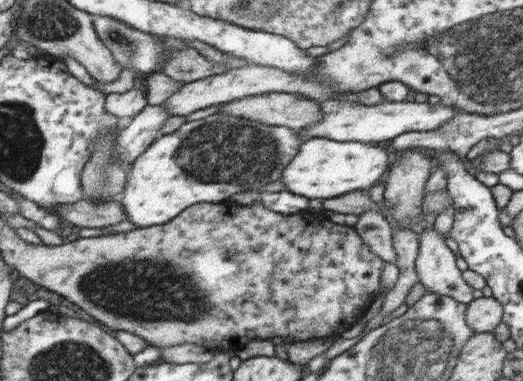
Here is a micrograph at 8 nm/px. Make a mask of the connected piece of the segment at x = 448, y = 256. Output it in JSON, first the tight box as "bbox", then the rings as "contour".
{"bbox":[414,226,473,305],"contour":[[[433,226],[423,227],[418,236],[418,253],[414,262],[417,280],[431,293],[436,293],[466,305],[473,298],[471,288],[462,277],[462,272],[455,267],[455,253],[446,245],[444,236],[437,233]]]}

